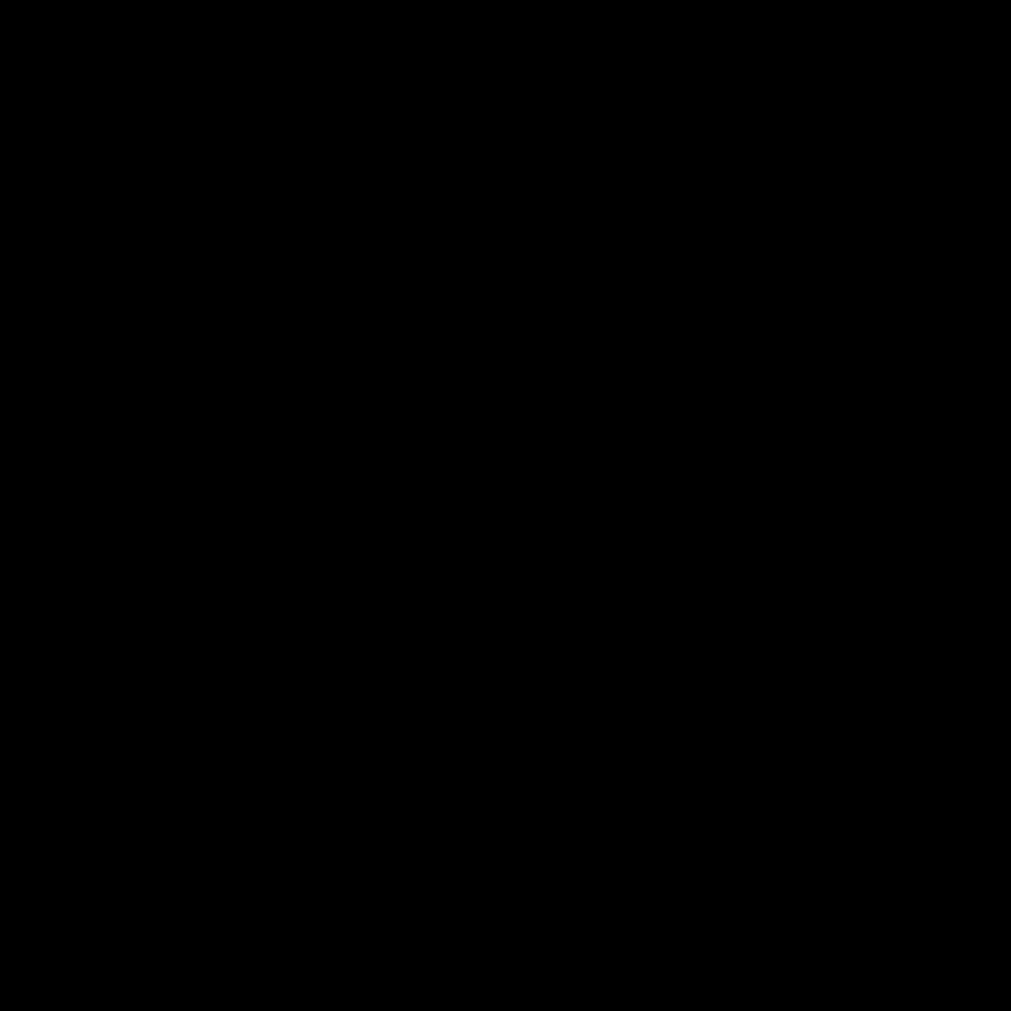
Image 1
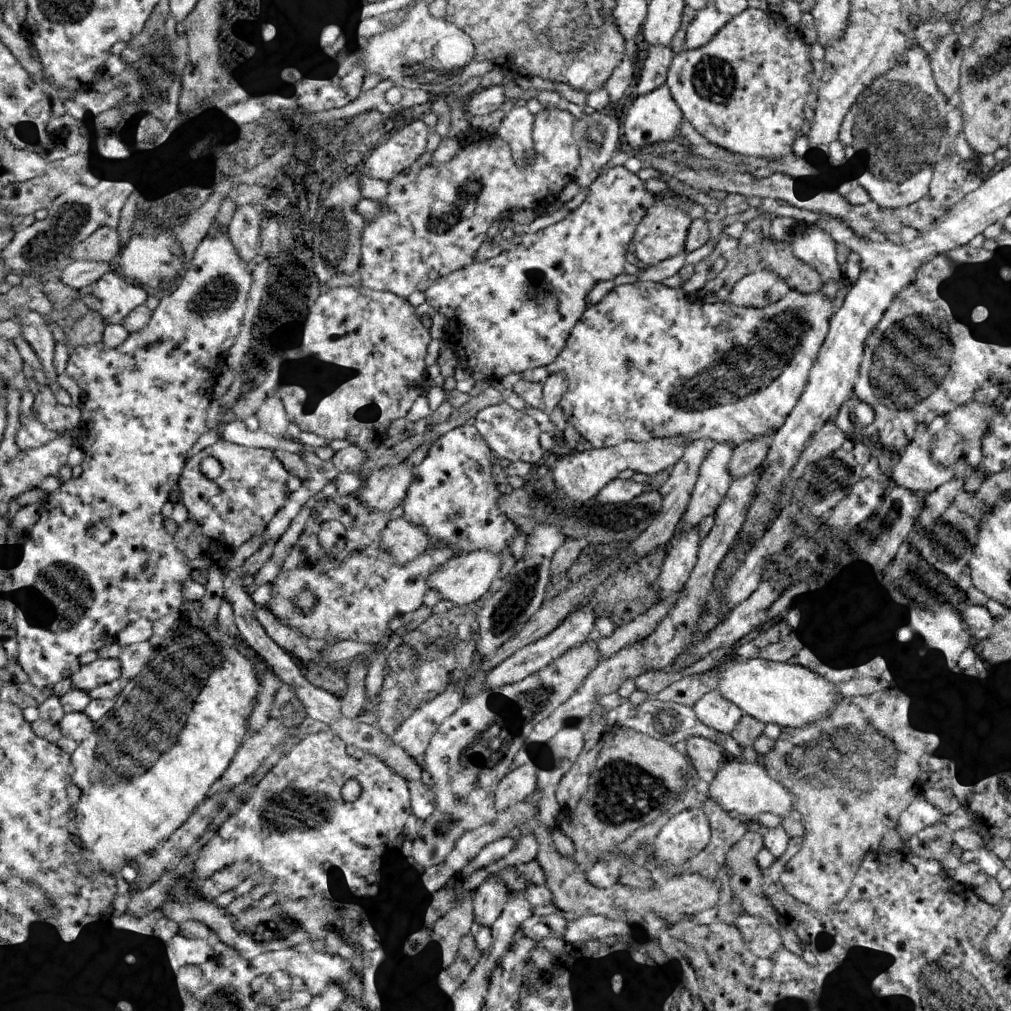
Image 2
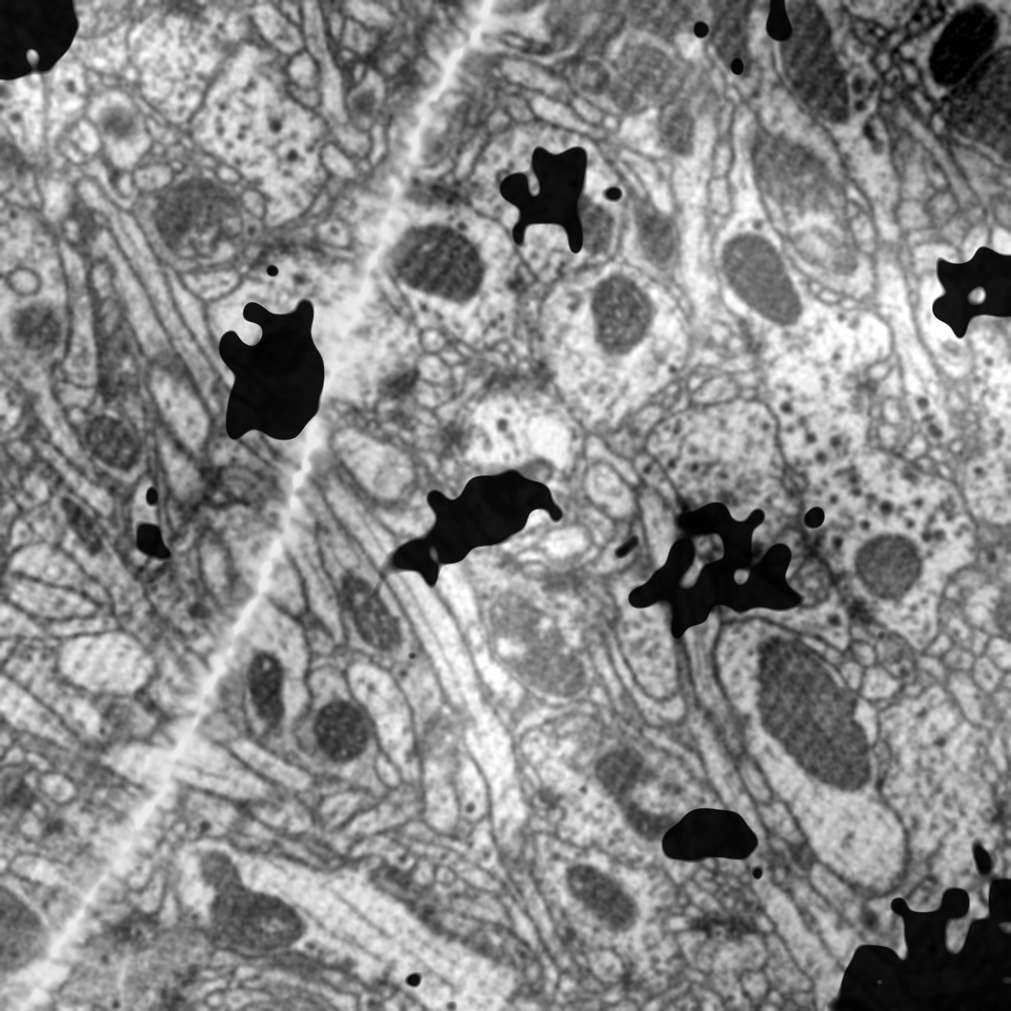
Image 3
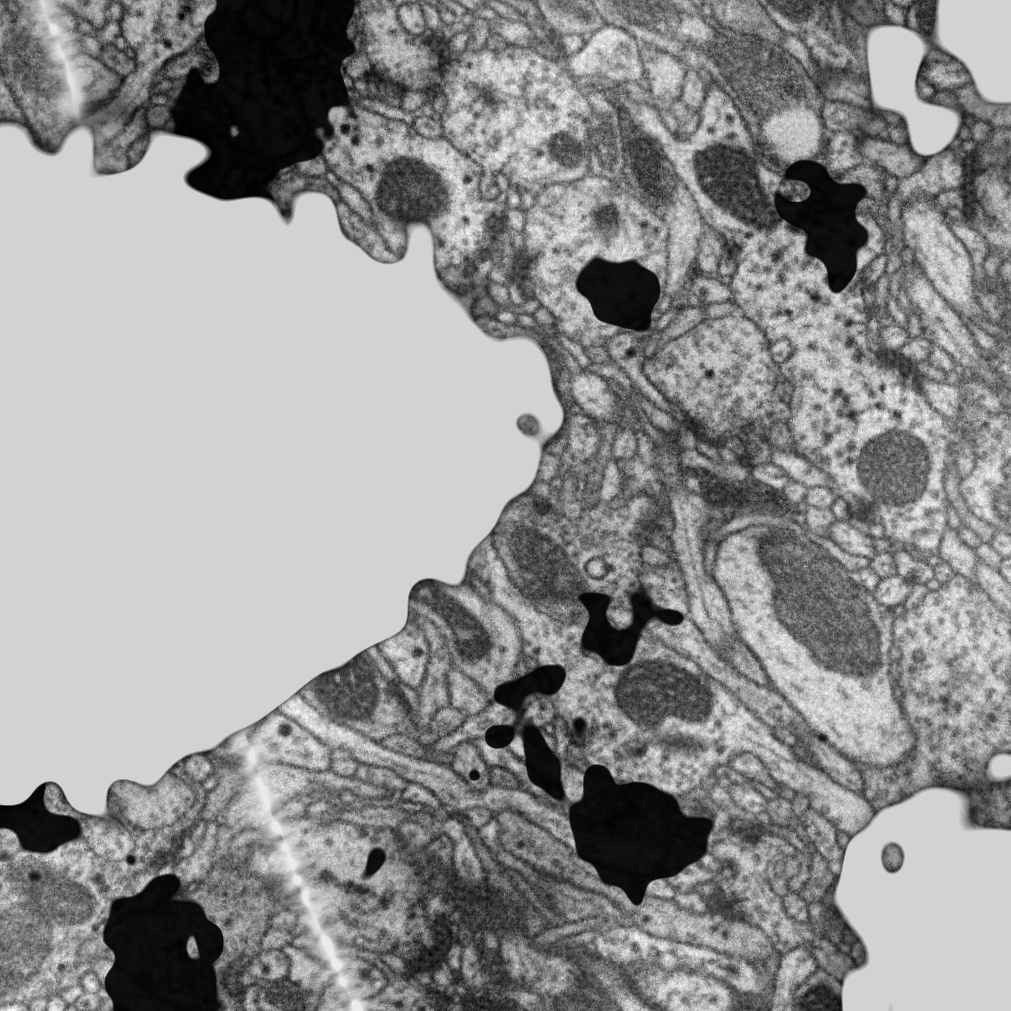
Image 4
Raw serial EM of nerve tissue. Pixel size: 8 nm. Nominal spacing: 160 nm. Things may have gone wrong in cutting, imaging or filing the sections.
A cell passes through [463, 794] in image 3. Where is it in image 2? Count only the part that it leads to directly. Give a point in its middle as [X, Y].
[520, 783]

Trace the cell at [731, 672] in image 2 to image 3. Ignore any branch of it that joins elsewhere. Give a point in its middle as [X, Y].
[115, 663]

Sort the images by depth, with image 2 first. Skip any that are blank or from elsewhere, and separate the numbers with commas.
2, 4, 3

